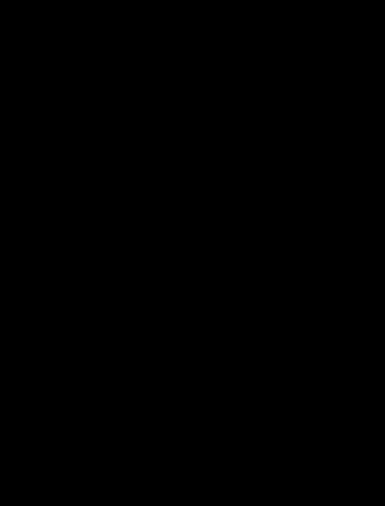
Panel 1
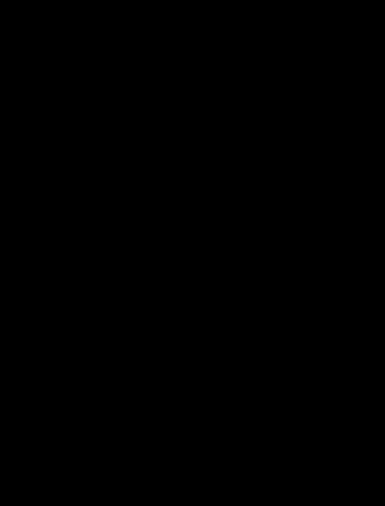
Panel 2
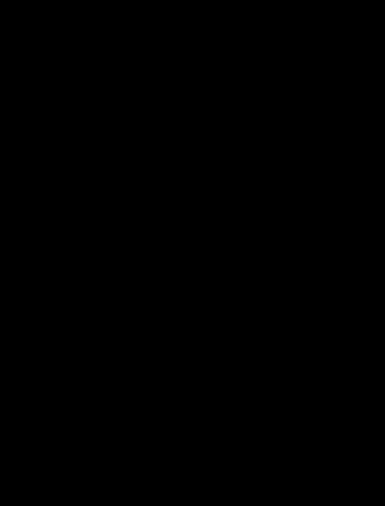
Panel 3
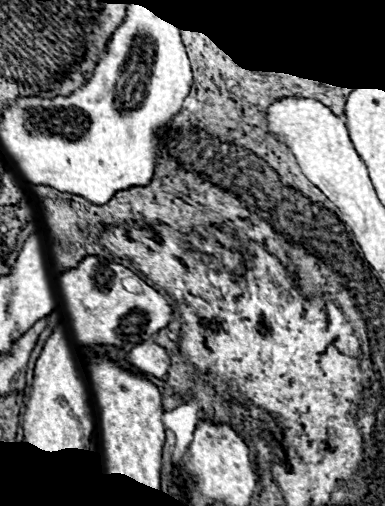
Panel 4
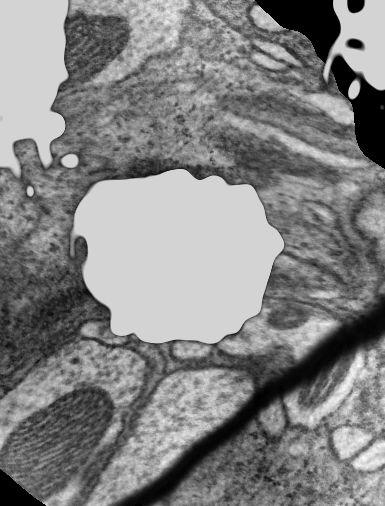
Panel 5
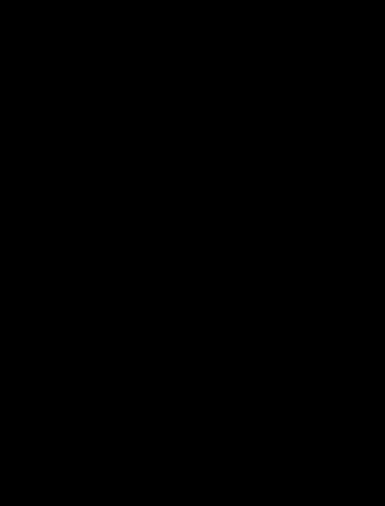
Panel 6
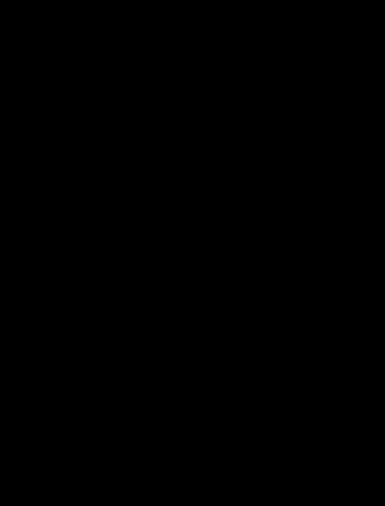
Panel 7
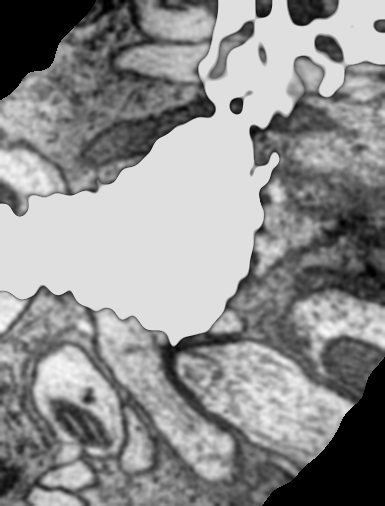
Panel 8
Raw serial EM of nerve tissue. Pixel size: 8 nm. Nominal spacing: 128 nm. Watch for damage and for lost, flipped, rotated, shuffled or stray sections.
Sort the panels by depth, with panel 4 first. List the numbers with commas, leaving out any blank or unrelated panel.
4, 8, 5

